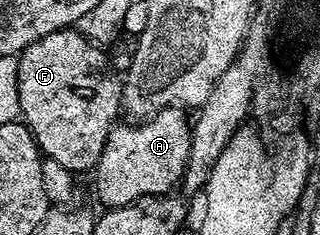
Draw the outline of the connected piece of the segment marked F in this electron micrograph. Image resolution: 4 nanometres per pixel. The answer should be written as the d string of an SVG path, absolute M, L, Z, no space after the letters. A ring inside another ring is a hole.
M79 30L54 31L33 41L20 51L17 58L17 89L19 114L22 122L31 128L35 144L44 156L53 158L72 173L90 172L101 157L101 149L121 115L123 105L123 80L120 72L111 68L102 46L85 38Z

